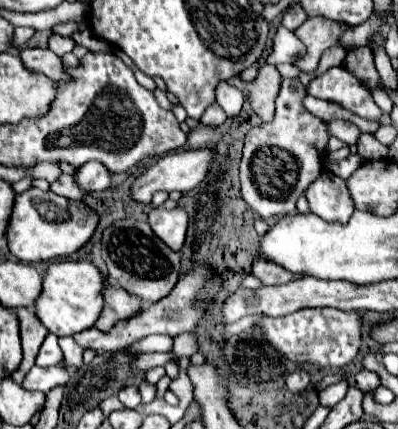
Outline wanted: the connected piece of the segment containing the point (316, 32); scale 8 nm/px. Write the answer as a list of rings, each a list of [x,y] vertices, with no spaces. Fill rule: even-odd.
[[[307,18],[299,28],[297,28],[297,36],[299,40],[307,46],[307,54],[299,60],[295,60],[295,66],[301,72],[313,72],[319,64],[321,54],[337,44],[339,34],[345,30],[347,26],[335,20],[327,20],[327,18]]]

